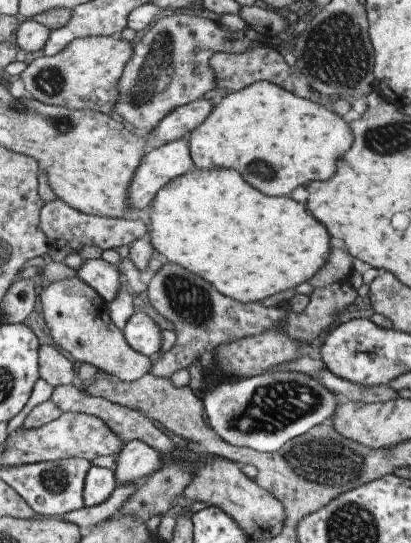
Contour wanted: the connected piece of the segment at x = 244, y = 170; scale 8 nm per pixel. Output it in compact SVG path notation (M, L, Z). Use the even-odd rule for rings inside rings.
M257 81L244 89L229 91L220 101L214 101L210 114L186 137L195 169L237 171L249 186L269 197L287 197L296 186L327 180L336 169L336 160L350 148L353 140L348 124L338 114L327 110L323 100L321 103L310 102L267 81Z

